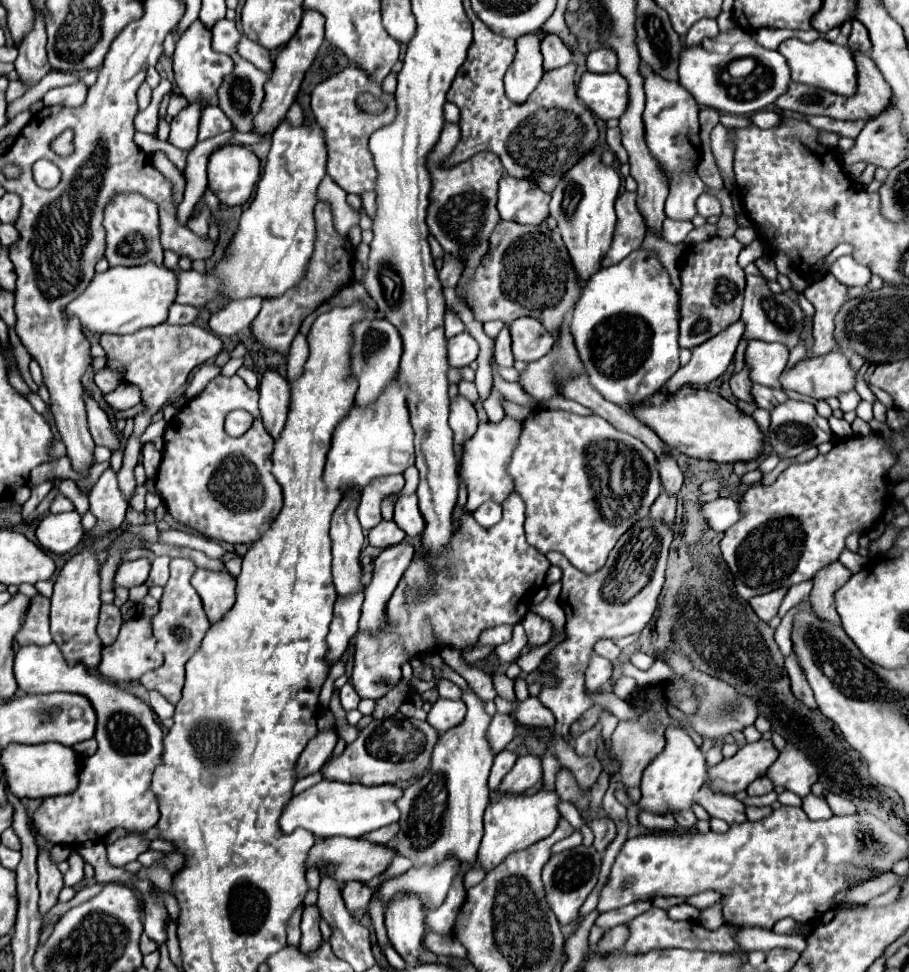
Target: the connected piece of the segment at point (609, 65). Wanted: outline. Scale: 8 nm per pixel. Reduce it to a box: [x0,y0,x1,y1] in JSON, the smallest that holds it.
[588,46,618,72]

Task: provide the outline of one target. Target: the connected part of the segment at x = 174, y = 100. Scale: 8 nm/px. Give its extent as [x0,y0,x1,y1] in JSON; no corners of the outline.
[167,94,189,117]

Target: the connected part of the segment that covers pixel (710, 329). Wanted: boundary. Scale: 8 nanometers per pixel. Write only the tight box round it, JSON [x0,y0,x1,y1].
[680,238,744,350]

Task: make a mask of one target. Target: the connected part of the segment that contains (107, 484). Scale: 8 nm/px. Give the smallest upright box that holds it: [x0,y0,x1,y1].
[88,468,128,538]

